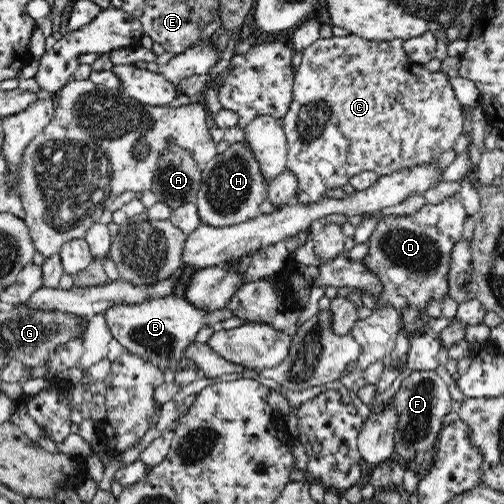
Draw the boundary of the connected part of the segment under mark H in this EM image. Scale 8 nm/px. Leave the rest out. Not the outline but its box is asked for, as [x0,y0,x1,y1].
[197,141,270,228]

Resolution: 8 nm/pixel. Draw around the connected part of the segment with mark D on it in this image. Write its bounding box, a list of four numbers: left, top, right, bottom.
[363,194,466,310]

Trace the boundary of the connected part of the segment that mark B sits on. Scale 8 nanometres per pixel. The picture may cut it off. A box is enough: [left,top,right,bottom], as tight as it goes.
[104,294,232,370]

